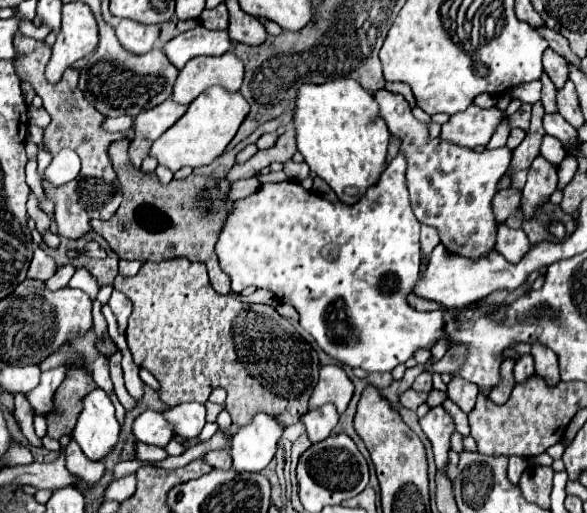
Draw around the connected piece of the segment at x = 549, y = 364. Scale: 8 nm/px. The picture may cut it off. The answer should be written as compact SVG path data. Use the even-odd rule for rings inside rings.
M539 341L531 345L531 355L535 359L535 373L545 377L551 385L557 383L559 381L559 361L557 361L557 355L549 347L541 345Z

